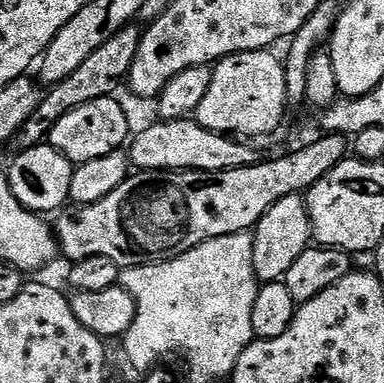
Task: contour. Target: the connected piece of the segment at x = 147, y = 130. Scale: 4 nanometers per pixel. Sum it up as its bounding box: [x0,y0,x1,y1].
[128,118,263,171]

